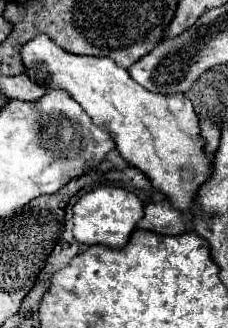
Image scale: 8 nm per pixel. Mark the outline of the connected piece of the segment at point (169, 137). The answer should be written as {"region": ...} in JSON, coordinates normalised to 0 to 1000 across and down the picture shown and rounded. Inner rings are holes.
{"region":[[[171,104],[92,146],[110,226],[136,250],[197,268],[303,280],[417,378],[461,378],[504,421],[513,457],[575,506],[645,530],[662,561],[732,591],[741,616],[838,652],[873,567],[925,537],[925,488],[890,463],[890,421],[864,384],[864,348],[811,287],[680,287],[601,256],[566,220],[496,183],[434,171],[329,171]]]}

